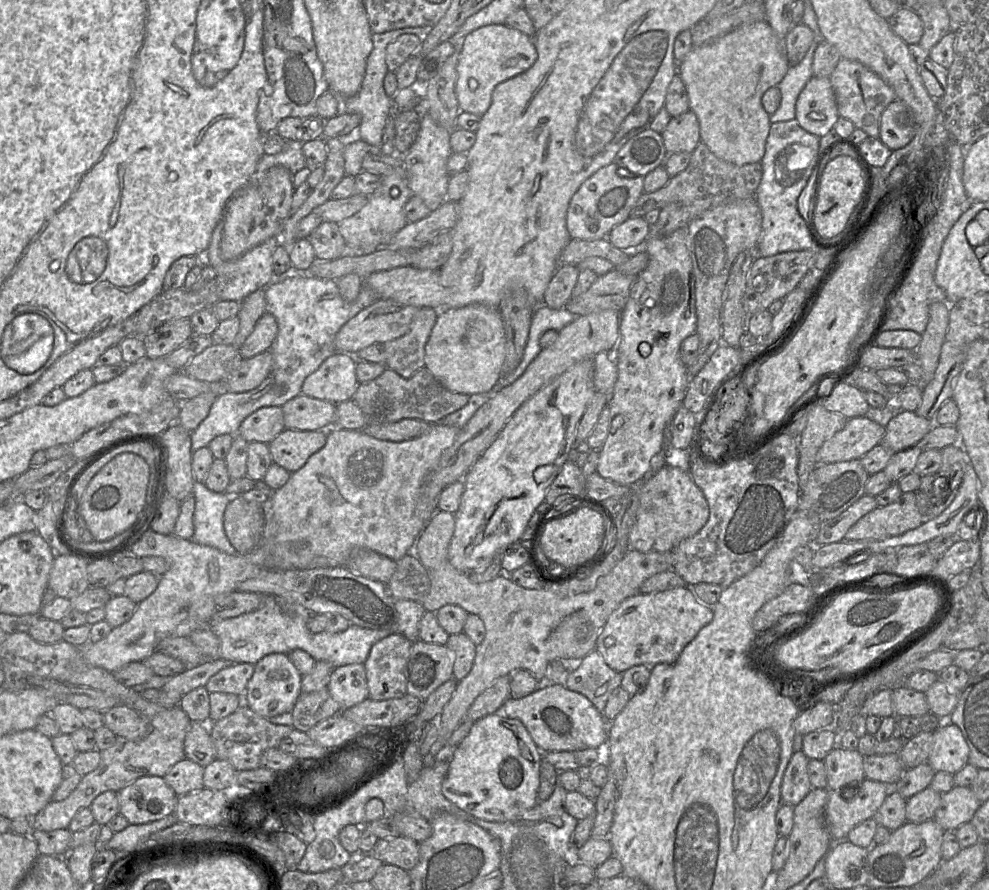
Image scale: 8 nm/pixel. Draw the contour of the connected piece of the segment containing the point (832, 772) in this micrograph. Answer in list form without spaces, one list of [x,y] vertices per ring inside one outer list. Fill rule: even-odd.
[[[837,745],[823,761],[830,790],[839,792],[847,784],[866,779],[864,756],[858,750],[846,750]]]

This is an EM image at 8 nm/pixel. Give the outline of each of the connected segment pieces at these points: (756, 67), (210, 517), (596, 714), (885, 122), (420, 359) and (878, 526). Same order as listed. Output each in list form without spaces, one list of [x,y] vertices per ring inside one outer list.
[[[767,21],[755,22],[740,26],[733,31],[711,41],[704,45],[694,47],[687,56],[678,63],[677,74],[682,79],[688,94],[689,110],[695,113],[700,126],[700,141],[703,142],[709,150],[718,158],[736,165],[745,165],[760,162],[765,153],[765,144],[770,131],[770,115],[762,106],[761,98],[763,94],[771,87],[777,86],[786,75],[789,69],[787,59],[785,38],[779,37],[768,24]]]
[[[199,482],[194,483],[193,496],[195,498],[193,540],[226,554],[237,555],[223,525],[224,512],[231,497],[226,493],[215,493]]]
[[[542,683],[536,691],[525,697],[508,698],[502,705],[502,715],[520,720],[543,753],[604,749],[607,740],[607,721],[603,712],[598,711],[586,696],[563,684]]]
[[[901,100],[890,103],[880,120],[879,139],[891,151],[907,146],[914,138],[917,124],[912,110]]]
[[[418,308],[409,330],[401,337],[385,342],[386,367],[404,378],[425,367],[425,346],[438,317],[434,308]]]
[[[914,492],[902,493],[897,501],[887,506],[876,507],[859,519],[846,533],[845,541],[857,540],[883,540],[888,537],[901,535],[909,530],[915,529],[925,521],[920,514]]]

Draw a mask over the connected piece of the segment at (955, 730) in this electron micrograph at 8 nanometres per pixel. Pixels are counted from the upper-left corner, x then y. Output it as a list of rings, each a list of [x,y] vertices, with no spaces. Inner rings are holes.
[[[943,721],[933,732],[934,739],[928,763],[936,772],[956,774],[969,761],[970,748],[958,726]]]

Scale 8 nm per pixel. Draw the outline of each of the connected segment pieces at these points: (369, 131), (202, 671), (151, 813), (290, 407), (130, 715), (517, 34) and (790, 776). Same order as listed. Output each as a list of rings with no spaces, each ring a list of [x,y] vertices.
[[[406,27],[397,30],[391,30],[385,33],[372,34],[373,49],[366,61],[366,70],[361,88],[354,96],[340,98],[342,100],[341,112],[359,114],[361,116],[361,124],[356,134],[351,139],[359,138],[372,146],[372,148],[380,148],[384,127],[388,118],[393,116],[394,110],[393,98],[387,96],[383,86],[384,78],[388,72],[386,64],[386,48],[389,43],[395,41],[403,34],[416,35],[420,40],[423,41],[430,29],[431,28],[428,27]]]
[[[224,659],[207,661],[193,669],[187,669],[181,674],[172,676],[159,690],[166,692],[168,696],[184,696],[192,690],[205,687],[212,676],[232,664]]]
[[[140,777],[117,793],[119,813],[131,825],[160,820],[176,808],[177,795],[163,777]]]
[[[300,394],[281,407],[285,429],[317,431],[338,428],[334,427],[336,405]]]
[[[119,704],[102,713],[104,726],[109,728],[117,737],[133,740],[146,736],[147,719],[132,708]]]
[[[491,24],[469,33],[459,45],[455,92],[460,111],[483,116],[492,103],[492,92],[501,82],[529,69],[537,60],[533,38],[506,24]]]
[[[801,751],[793,753],[785,769],[781,784],[781,799],[785,804],[796,806],[811,791],[807,771],[809,758]]]

